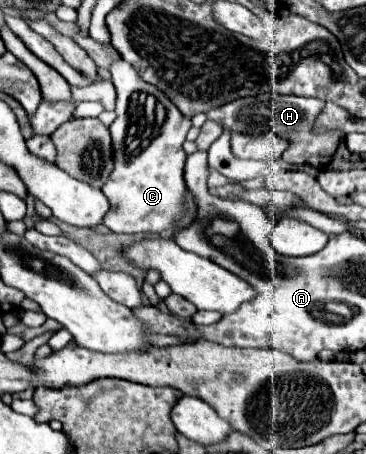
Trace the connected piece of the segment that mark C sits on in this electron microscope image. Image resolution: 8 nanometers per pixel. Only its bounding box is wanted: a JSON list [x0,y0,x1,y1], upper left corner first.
[101,60,191,234]

